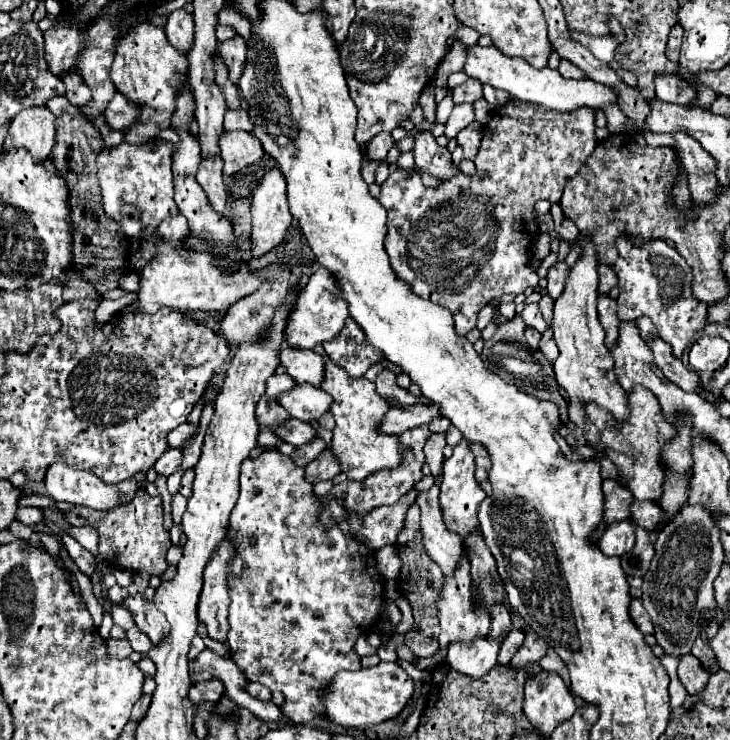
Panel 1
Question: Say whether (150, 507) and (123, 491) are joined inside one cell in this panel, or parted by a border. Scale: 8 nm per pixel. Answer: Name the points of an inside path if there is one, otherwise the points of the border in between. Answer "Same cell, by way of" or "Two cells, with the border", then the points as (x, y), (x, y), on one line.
Two cells, with the border (73, 506), (110, 511), (115, 507), (132, 502), (132, 500), (136, 499), (137, 493), (145, 491)

